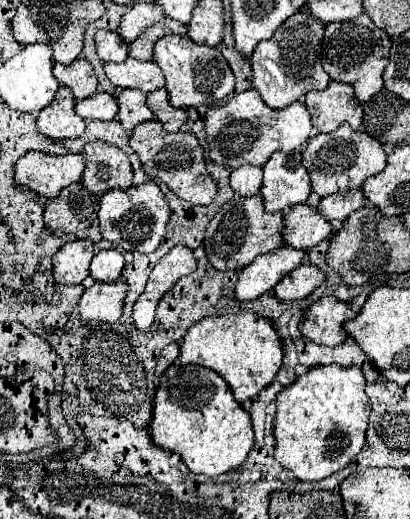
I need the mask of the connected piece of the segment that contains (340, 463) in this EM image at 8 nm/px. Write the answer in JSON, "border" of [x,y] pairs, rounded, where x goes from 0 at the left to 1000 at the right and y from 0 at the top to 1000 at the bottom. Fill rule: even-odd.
{"border":[[[776,703],[673,761],[673,888],[732,927],[780,927],[854,892],[888,861],[902,800],[893,730],[878,707]]]}

